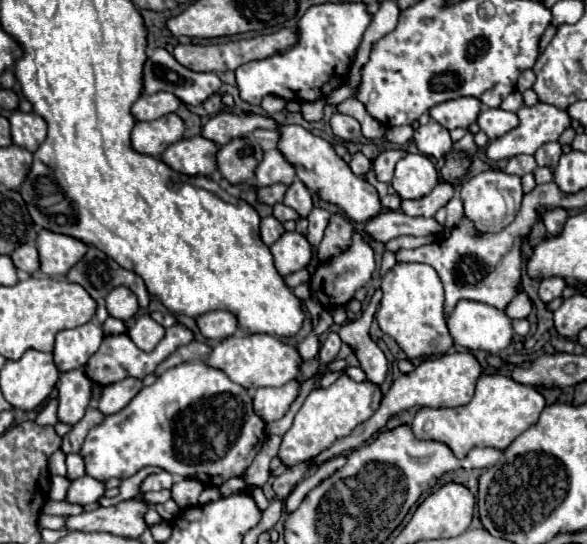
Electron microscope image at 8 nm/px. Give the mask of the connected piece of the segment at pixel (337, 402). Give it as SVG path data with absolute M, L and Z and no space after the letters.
M346 375L340 377L336 383L332 383L330 387L314 387L306 397L304 405L300 407L300 411L296 413L294 425L282 437L282 445L278 453L282 463L292 467L300 461L318 455L320 451L330 447L338 437L346 437L356 425L368 421L374 415L382 397L384 395L380 385L372 381L360 381L360 383L350 381L350 377Z

